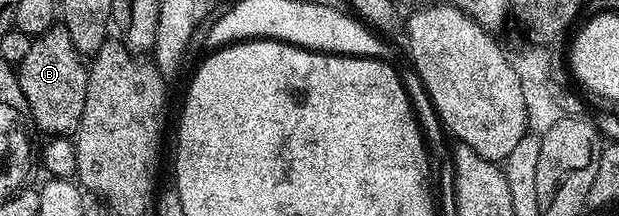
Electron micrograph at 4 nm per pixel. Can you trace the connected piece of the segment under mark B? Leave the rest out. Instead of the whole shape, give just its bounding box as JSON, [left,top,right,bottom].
[17,22,88,138]

